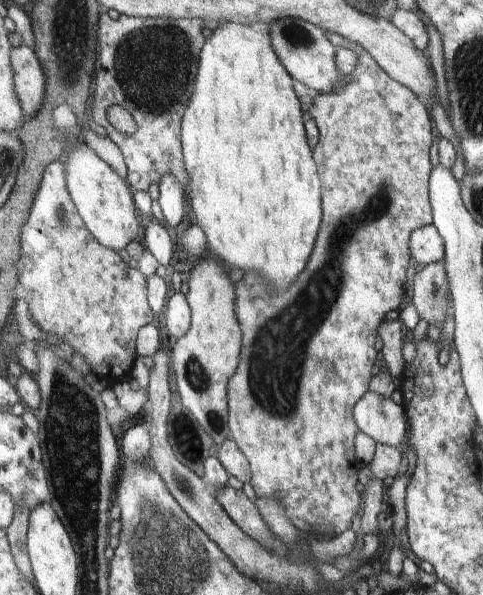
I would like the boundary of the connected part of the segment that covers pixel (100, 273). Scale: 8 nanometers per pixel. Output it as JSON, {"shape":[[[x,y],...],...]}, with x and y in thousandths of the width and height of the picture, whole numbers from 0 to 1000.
{"shape":[[[128,267],[93,282],[60,368],[46,382],[41,397],[43,435],[35,442],[35,466],[48,482],[64,486],[64,503],[56,506],[64,538],[97,560],[106,575],[143,580],[151,593],[174,600],[186,615],[186,627],[222,640],[226,649],[246,640],[267,640],[284,597],[282,566],[288,555],[323,541],[327,531],[306,509],[302,466],[255,439],[244,424],[209,412],[180,385],[139,321]]]}

